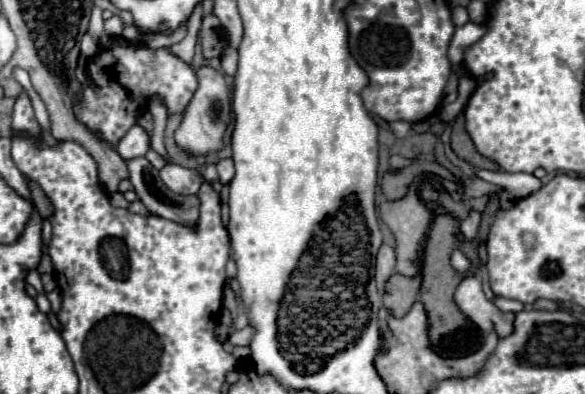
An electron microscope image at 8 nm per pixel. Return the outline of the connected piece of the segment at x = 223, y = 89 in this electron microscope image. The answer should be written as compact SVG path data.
M199 66L195 68L197 74L197 90L183 114L183 120L179 128L175 130L175 142L177 146L187 154L187 156L205 156L209 152L221 152L225 148L223 136L229 124L233 122L231 118L231 88L225 80L223 74L213 70L211 66Z

